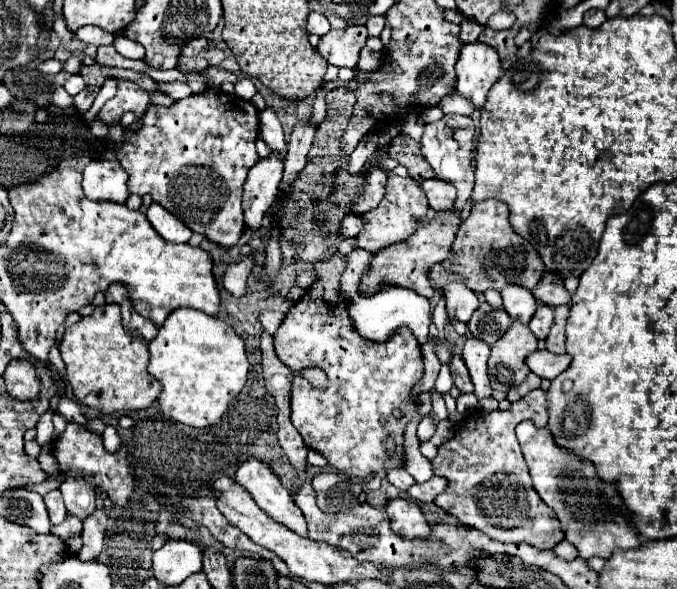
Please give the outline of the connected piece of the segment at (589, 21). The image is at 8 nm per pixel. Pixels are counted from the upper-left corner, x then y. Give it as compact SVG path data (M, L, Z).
M591 8L591 10L585 12L583 24L589 26L589 28L597 28L597 26L601 26L601 24L605 22L605 18L607 18L607 16L605 16L603 10L595 10L595 8Z

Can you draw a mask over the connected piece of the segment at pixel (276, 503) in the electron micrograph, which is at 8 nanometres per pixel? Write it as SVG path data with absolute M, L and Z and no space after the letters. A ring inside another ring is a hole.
M247 458L237 466L235 480L251 494L257 506L267 512L277 522L307 536L307 524L303 512L293 502L291 492L281 484L279 476L273 472L271 464L259 458Z

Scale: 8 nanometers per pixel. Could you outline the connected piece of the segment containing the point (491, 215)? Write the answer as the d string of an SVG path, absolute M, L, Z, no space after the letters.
M483 200L475 204L469 218L459 226L453 242L455 254L447 258L443 266L451 272L463 274L465 284L473 292L485 292L489 288L503 290L507 284L519 284L533 290L545 272L543 260L539 260L535 248L527 240L519 238L509 224L509 208L501 200Z

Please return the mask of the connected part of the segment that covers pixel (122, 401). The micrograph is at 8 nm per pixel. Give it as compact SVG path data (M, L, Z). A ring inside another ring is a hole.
M103 304L95 308L91 316L85 316L77 324L69 326L59 350L63 362L67 364L65 380L73 386L75 398L105 414L149 408L163 388L147 370L149 342L123 328L119 304Z

